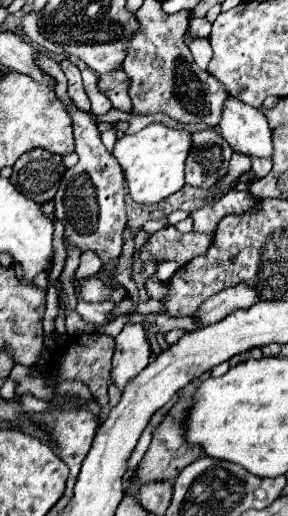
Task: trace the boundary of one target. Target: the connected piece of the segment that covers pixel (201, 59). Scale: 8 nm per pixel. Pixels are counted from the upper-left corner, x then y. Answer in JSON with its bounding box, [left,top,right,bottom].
[184,30,212,70]

